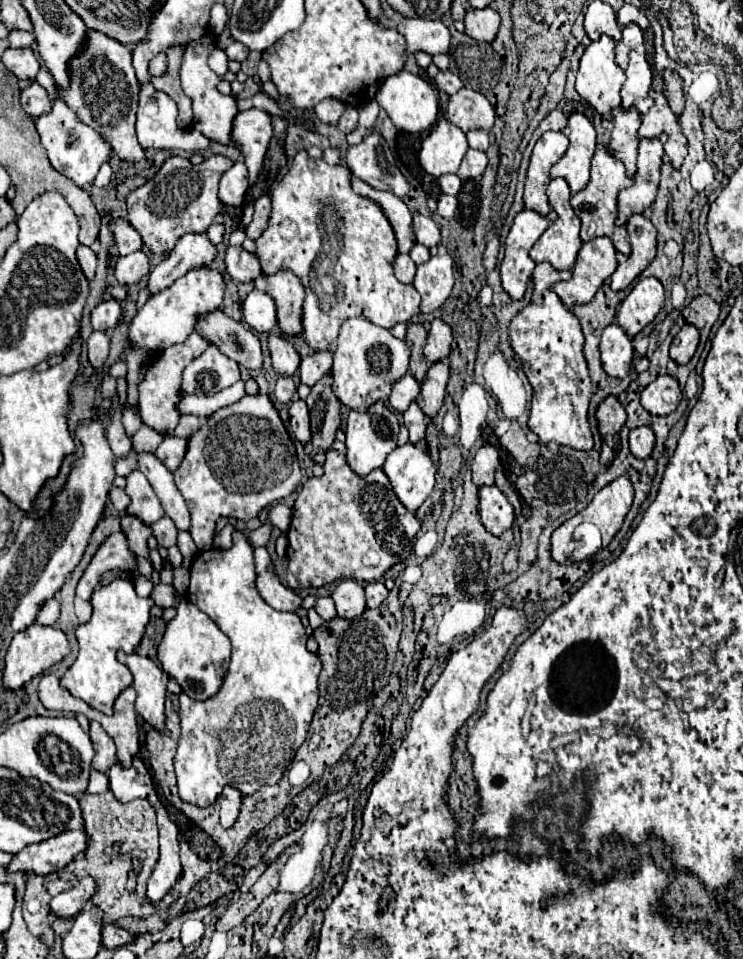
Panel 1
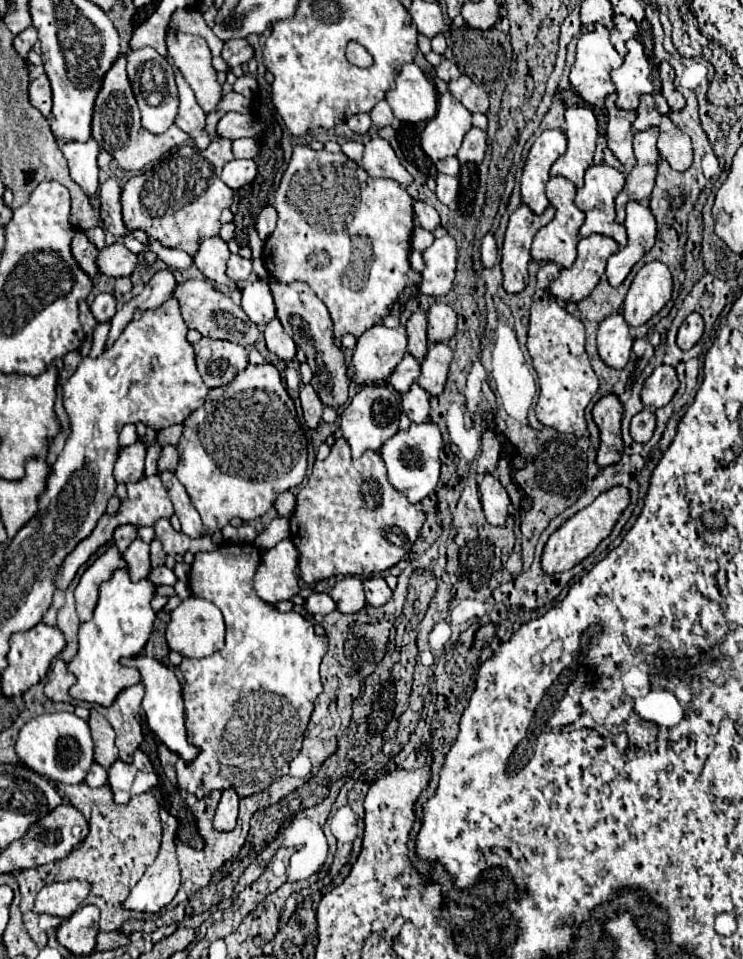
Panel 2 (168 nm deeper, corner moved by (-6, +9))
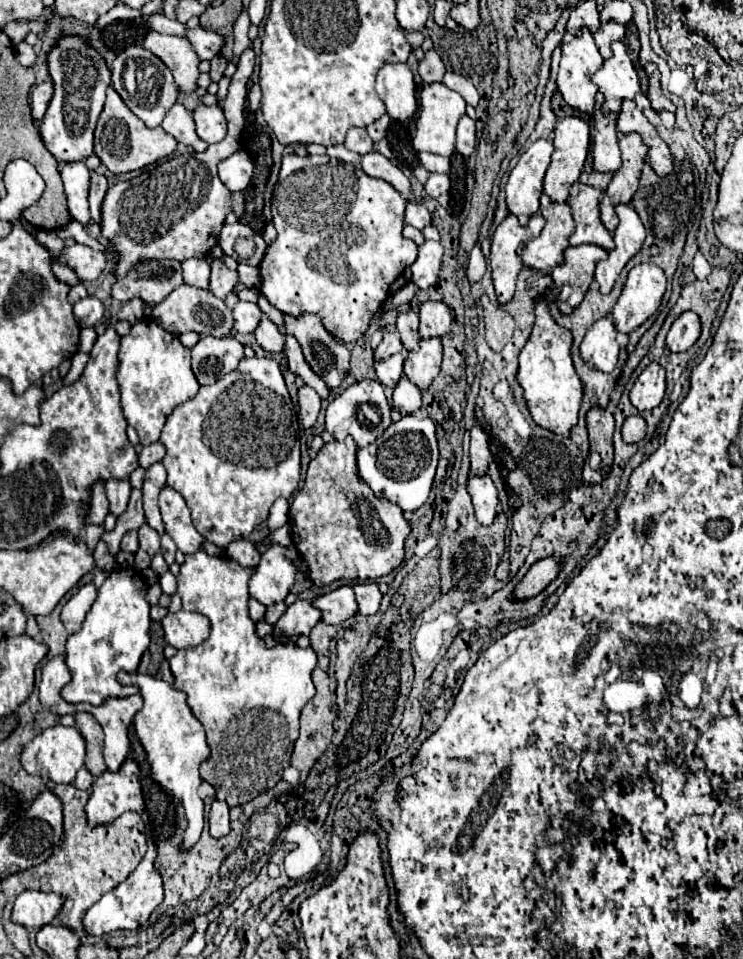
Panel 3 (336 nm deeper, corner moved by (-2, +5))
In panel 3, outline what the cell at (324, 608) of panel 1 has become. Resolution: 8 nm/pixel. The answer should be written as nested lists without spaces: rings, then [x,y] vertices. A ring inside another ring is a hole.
[[[297,599],[293,605],[289,605],[289,609],[285,611],[285,615],[277,621],[275,629],[277,631],[285,631],[289,637],[299,633],[299,635],[309,635],[309,631],[315,627],[315,623],[321,619],[319,609],[315,609],[311,605],[311,601],[305,599]]]

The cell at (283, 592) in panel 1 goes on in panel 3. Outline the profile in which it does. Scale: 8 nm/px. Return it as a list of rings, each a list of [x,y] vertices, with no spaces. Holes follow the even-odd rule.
[[[271,545],[263,555],[249,579],[249,595],[263,605],[273,605],[285,601],[293,581],[297,567],[291,559],[287,559],[283,545]]]

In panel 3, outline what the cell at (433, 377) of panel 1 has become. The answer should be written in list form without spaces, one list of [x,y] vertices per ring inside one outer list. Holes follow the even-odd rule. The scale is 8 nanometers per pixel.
[[[439,337],[421,339],[419,349],[407,353],[407,359],[405,359],[405,375],[421,391],[425,391],[433,383],[433,379],[439,375],[441,361],[443,361],[443,345],[441,345],[441,339]]]

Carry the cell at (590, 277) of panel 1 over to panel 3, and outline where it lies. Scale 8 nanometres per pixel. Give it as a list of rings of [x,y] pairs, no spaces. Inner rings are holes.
[[[577,245],[577,247],[569,247],[565,251],[565,265],[559,265],[553,269],[551,277],[559,289],[557,295],[557,307],[561,309],[561,313],[571,313],[585,297],[591,281],[593,281],[593,273],[595,273],[595,265],[601,259],[607,259],[607,251],[599,245]],[[563,285],[569,285],[569,295],[565,299],[563,293]]]

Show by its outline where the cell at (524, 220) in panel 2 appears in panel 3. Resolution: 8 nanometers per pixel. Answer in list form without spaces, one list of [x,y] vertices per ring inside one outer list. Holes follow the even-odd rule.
[[[507,215],[505,221],[497,227],[491,245],[491,269],[493,269],[493,283],[495,293],[501,305],[511,301],[515,293],[517,275],[523,269],[523,249],[531,239],[529,227],[521,227],[517,217]]]

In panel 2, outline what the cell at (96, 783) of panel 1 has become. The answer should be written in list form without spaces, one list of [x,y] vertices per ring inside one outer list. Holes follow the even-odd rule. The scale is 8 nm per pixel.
[[[93,763],[85,777],[85,783],[91,787],[103,787],[107,783],[107,771],[99,763]]]

